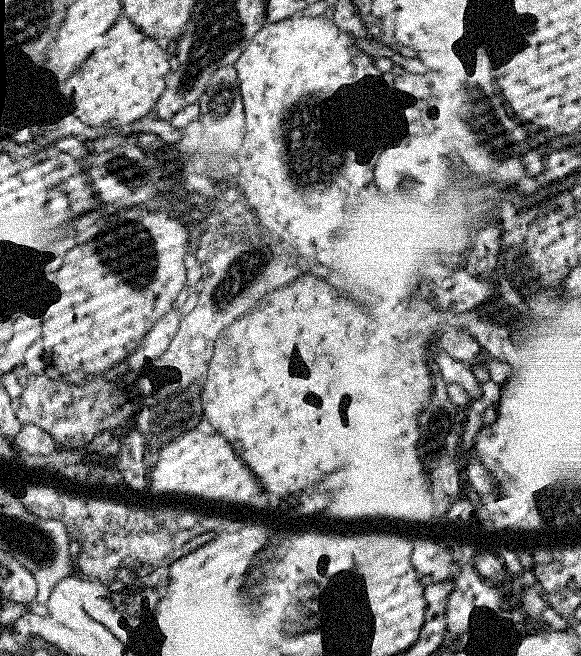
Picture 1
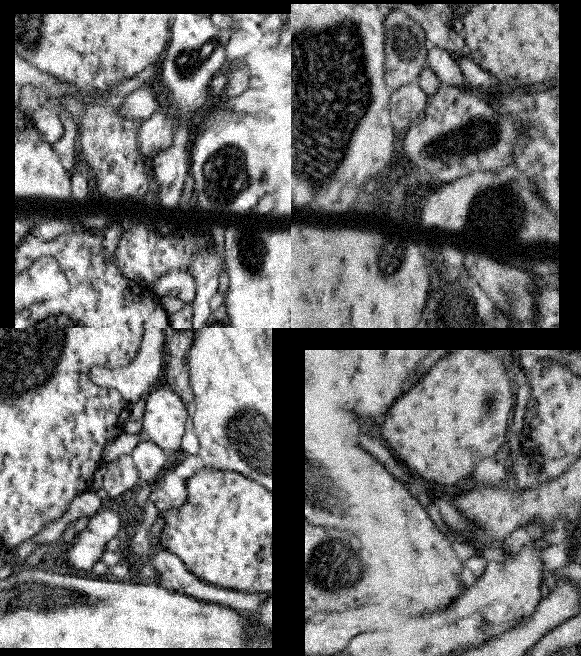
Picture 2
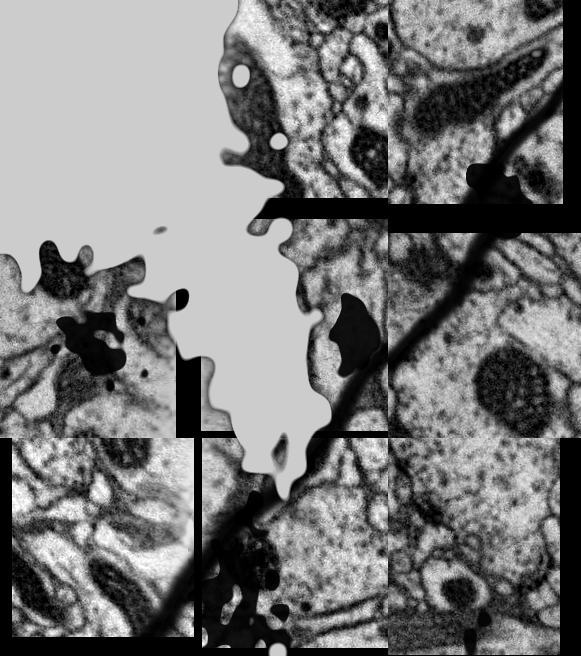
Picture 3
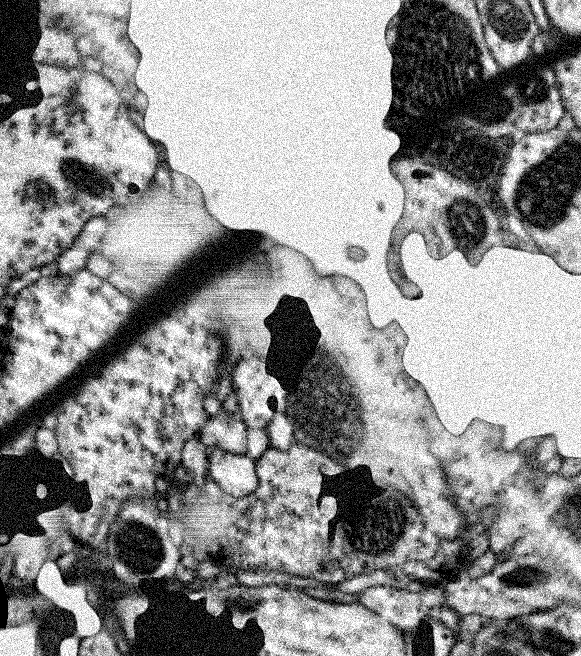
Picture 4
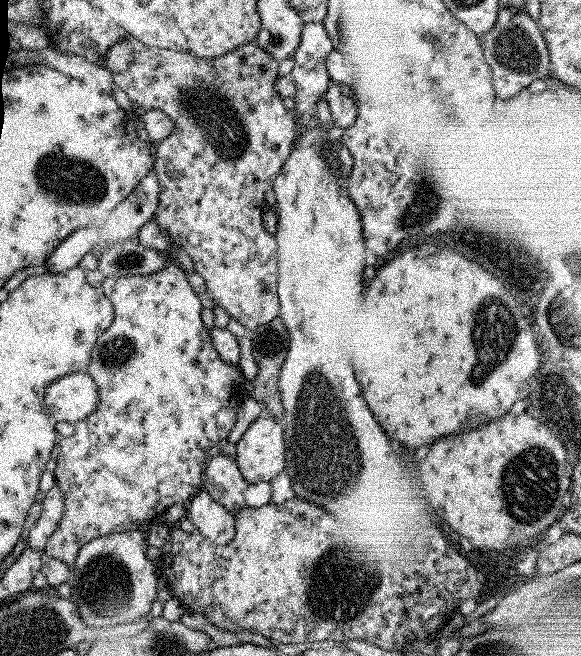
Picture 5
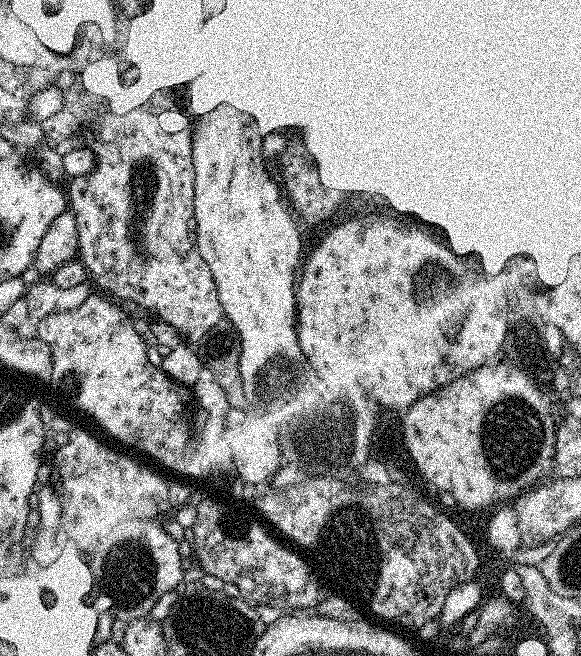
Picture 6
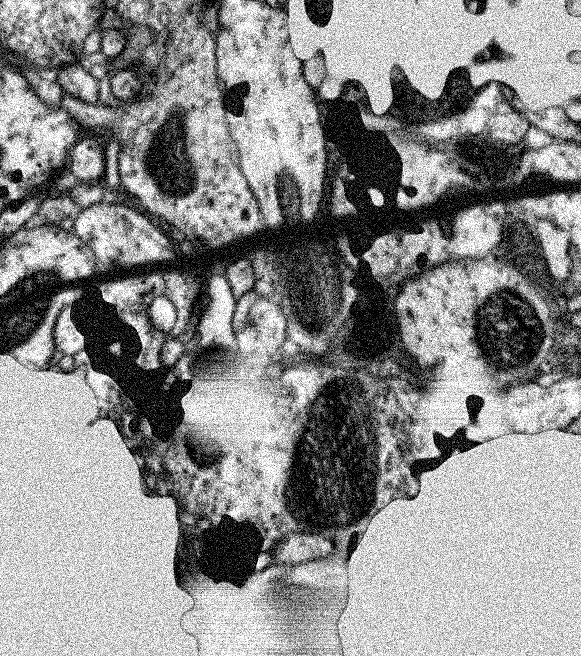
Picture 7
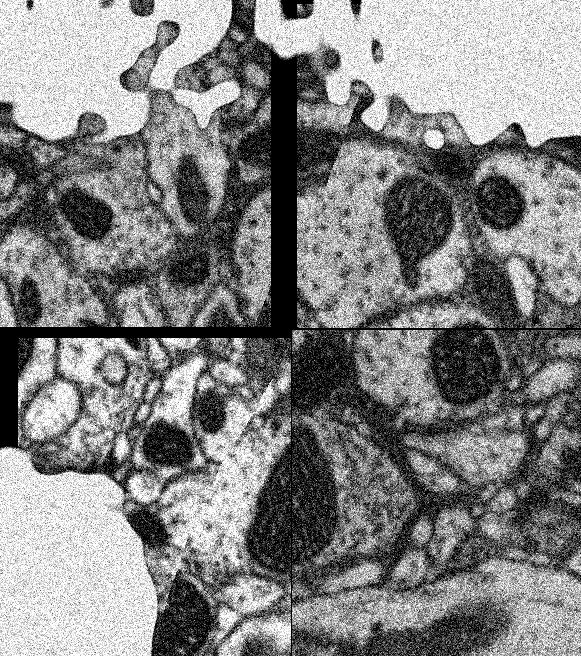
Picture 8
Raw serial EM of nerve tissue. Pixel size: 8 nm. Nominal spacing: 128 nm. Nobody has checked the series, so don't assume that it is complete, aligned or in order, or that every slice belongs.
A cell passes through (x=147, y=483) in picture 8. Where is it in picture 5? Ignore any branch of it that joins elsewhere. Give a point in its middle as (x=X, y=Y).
(x=213, y=522)

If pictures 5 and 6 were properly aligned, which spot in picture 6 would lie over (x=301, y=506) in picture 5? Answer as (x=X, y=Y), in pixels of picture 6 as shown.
(x=295, y=499)

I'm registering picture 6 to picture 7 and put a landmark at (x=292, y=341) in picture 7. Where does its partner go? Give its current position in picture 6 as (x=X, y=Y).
(x=297, y=447)

